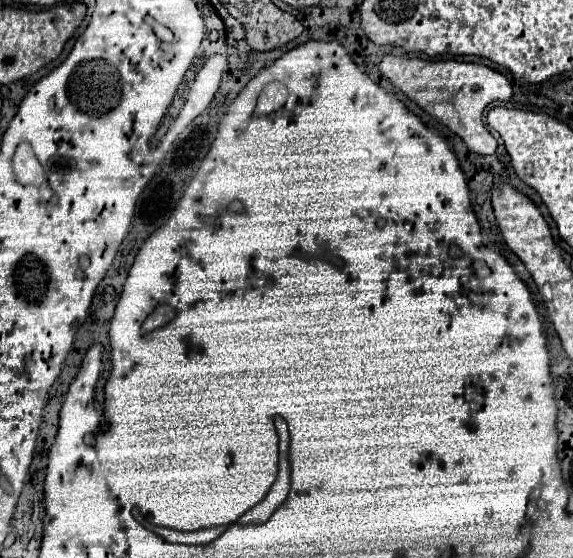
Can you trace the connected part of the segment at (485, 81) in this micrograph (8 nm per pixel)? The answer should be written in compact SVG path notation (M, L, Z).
M384 56L380 62L380 72L422 110L440 120L452 132L456 132L464 140L470 152L474 154L496 152L496 138L484 128L482 112L490 102L510 100L512 86L504 74L474 62L420 60L406 56Z

